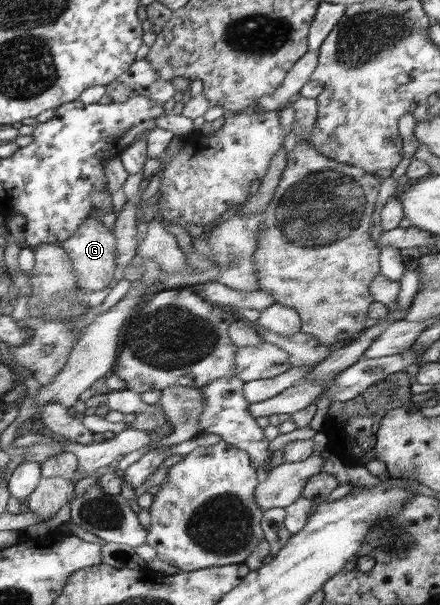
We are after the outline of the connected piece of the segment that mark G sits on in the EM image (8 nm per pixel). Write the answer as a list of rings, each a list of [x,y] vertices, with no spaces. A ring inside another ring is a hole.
[[[91,217],[81,223],[75,234],[67,238],[66,242],[61,243],[61,246],[70,254],[75,278],[77,278],[81,290],[103,290],[109,286],[109,282],[113,280],[115,262],[117,262],[117,249],[115,249],[117,237],[113,233],[113,228],[107,228],[107,226],[103,226],[103,222]]]

